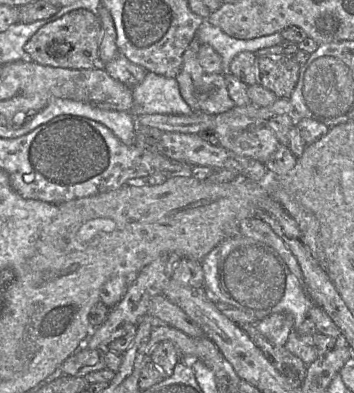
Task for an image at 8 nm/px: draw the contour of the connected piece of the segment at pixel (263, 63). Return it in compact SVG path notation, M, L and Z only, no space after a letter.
M291 56L257 57L258 84L273 92L277 98L289 99L298 81L300 66Z

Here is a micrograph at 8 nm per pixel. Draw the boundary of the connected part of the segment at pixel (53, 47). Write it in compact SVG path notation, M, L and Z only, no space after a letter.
M81 8L42 26L24 45L26 57L33 62L56 68L91 69L98 64L102 25L97 14Z

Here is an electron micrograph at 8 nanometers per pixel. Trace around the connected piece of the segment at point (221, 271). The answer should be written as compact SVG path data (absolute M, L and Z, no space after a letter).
M228 237L201 260L201 266L204 273L203 287L213 300L238 308L259 321L275 313L288 313L293 318L294 332L314 305L278 252L255 239Z

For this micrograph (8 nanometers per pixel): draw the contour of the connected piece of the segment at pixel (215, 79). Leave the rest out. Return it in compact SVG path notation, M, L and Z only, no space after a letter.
M204 74L196 88L196 99L199 112L217 115L232 109L235 105L231 100L224 75Z

